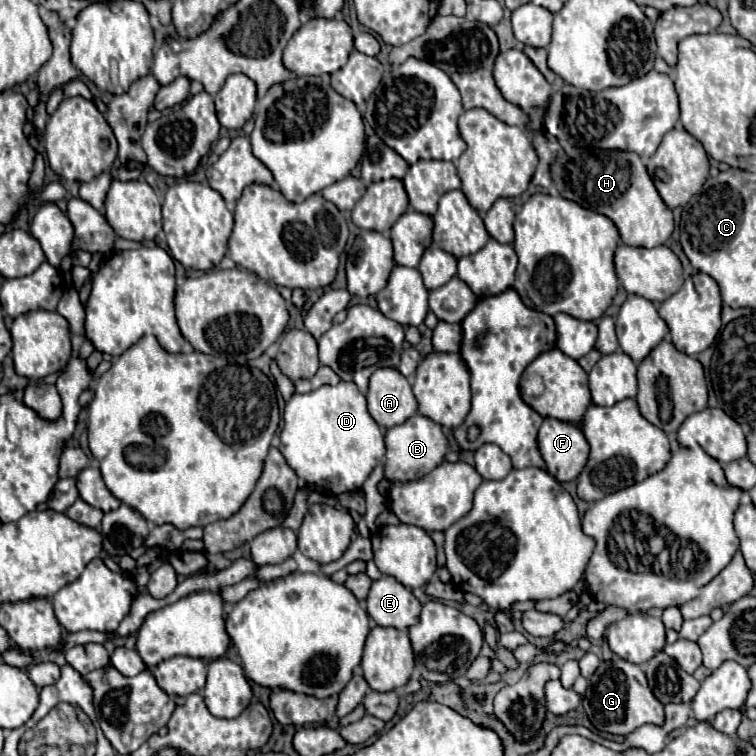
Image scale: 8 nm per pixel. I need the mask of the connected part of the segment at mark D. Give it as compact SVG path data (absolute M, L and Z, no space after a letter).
M339 381L337 385L323 385L317 391L311 393L295 393L283 413L285 425L281 431L281 445L279 451L287 457L287 463L297 473L299 479L303 479L311 489L317 489L327 495L339 495L345 491L359 491L365 479L371 475L371 471L383 461L385 443L383 433L375 419L367 411L365 395L359 393L355 383Z

